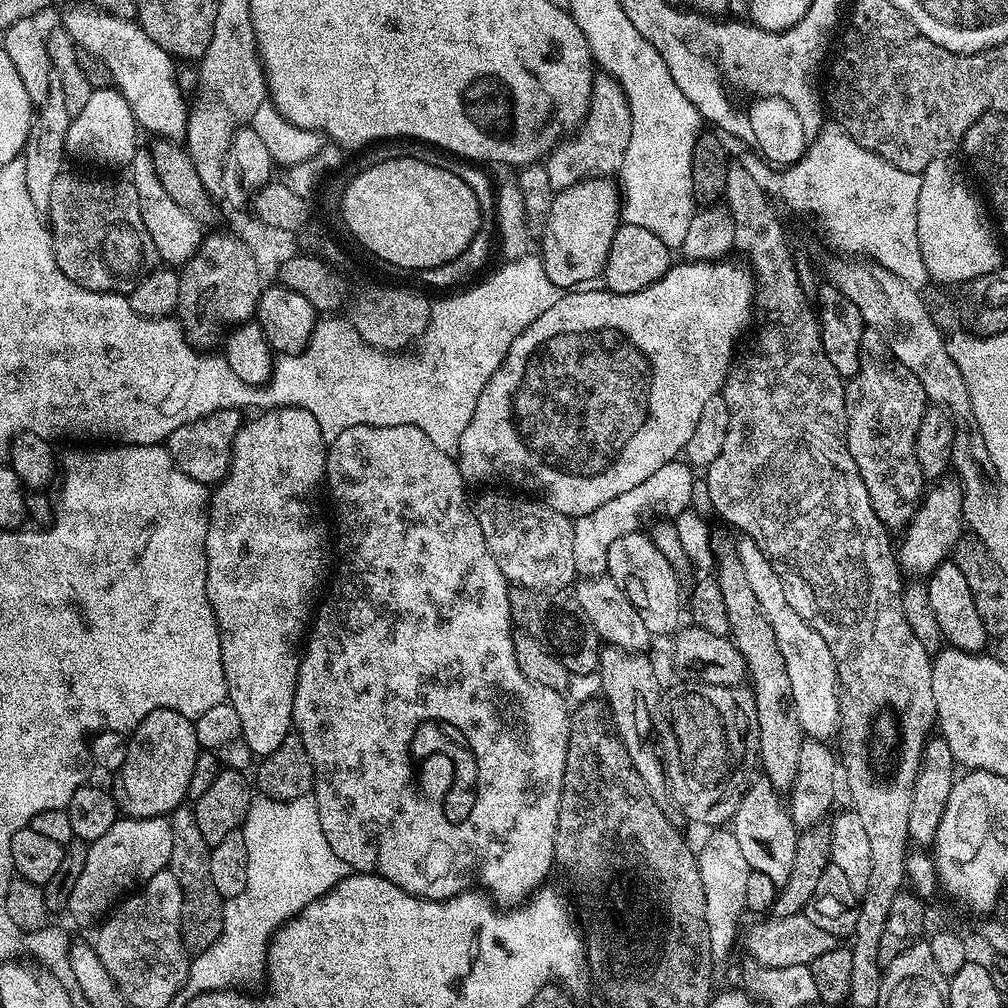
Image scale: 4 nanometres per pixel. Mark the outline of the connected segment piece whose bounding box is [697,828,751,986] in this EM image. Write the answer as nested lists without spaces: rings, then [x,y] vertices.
[[[726,828],[714,833],[707,840],[702,850],[699,849],[697,860],[699,872],[702,874],[703,893],[706,895],[706,924],[710,935],[712,980],[715,985],[720,986],[728,976],[727,958],[736,940],[739,915],[744,914],[746,910],[747,879],[751,868],[739,849],[738,838]]]

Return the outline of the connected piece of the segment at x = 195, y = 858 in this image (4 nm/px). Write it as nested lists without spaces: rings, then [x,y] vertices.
[[[181,806],[171,813],[170,823],[174,846],[168,868],[174,874],[174,878],[178,878],[178,886],[182,886],[184,895],[180,933],[184,947],[189,953],[197,954],[214,946],[214,942],[219,938],[226,901],[218,894],[214,878],[210,878],[210,846],[206,838],[202,838],[202,830],[198,830],[195,811],[191,807]]]

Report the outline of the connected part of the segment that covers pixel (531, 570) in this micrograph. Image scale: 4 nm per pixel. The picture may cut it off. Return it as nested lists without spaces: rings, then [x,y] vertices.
[[[488,490],[485,496],[475,497],[474,511],[478,518],[478,526],[482,526],[482,534],[486,538],[486,546],[490,546],[490,554],[494,554],[494,562],[498,562],[498,570],[508,580],[509,585],[528,588],[531,592],[550,592],[564,590],[577,579],[574,562],[575,530],[573,521],[554,510],[548,504],[524,494],[507,496],[504,492]]]

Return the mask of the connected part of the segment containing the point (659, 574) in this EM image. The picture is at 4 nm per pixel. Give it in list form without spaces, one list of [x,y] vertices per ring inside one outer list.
[[[643,531],[623,534],[610,545],[607,575],[612,577],[634,602],[634,610],[638,610],[642,622],[646,622],[646,630],[653,637],[671,637],[681,627],[680,621],[680,580],[678,569],[666,558],[656,545],[651,535],[643,536]]]

